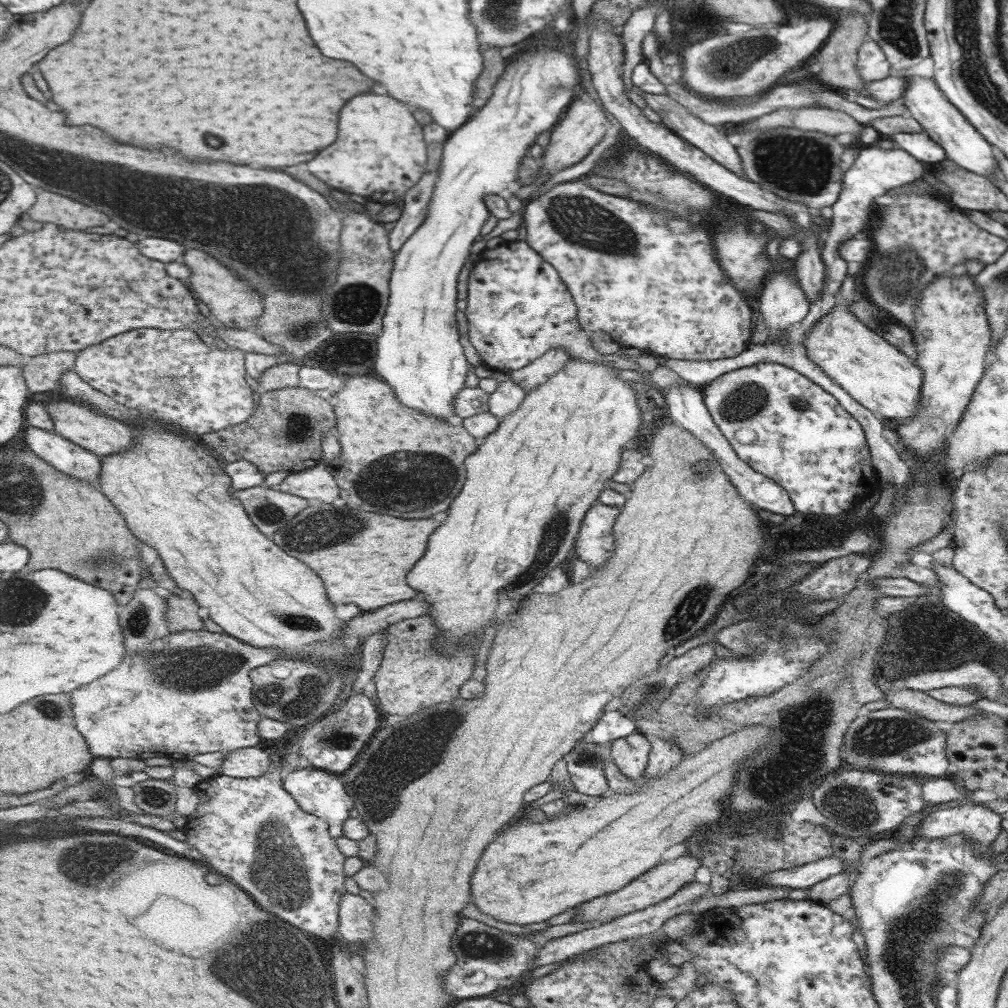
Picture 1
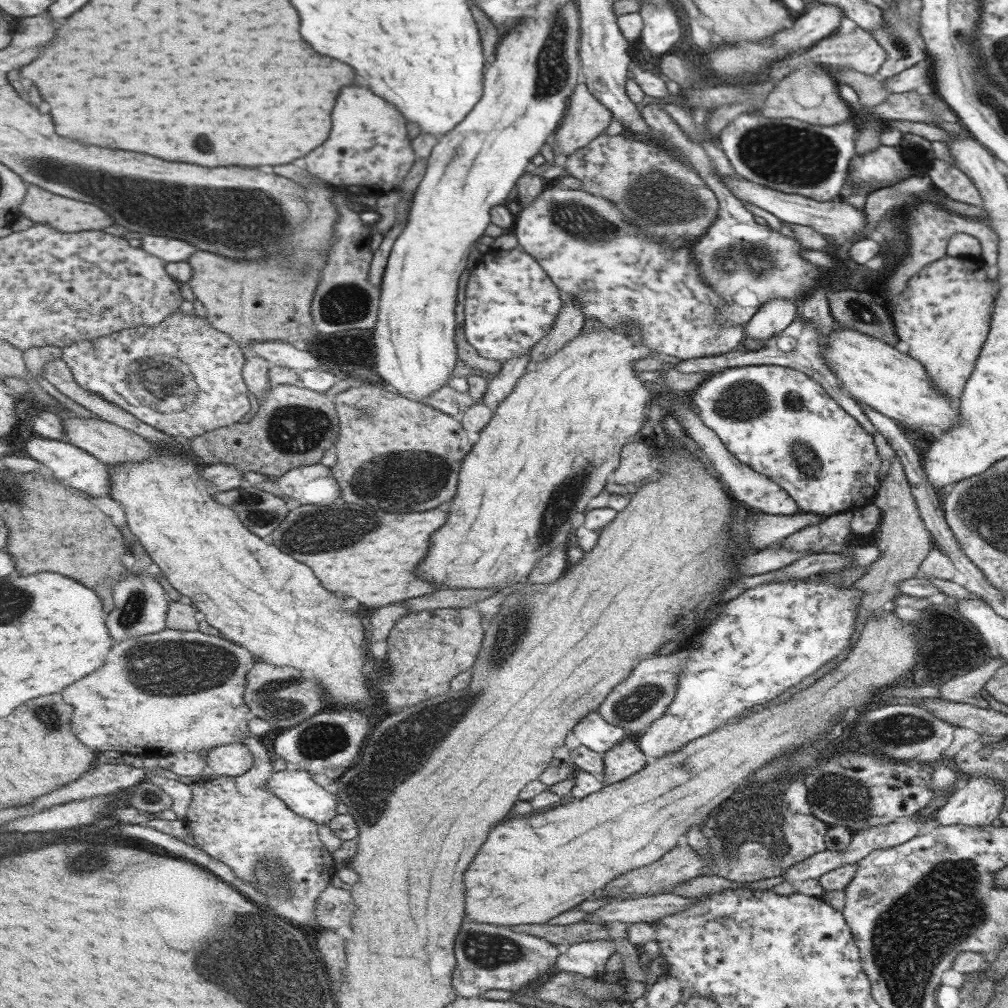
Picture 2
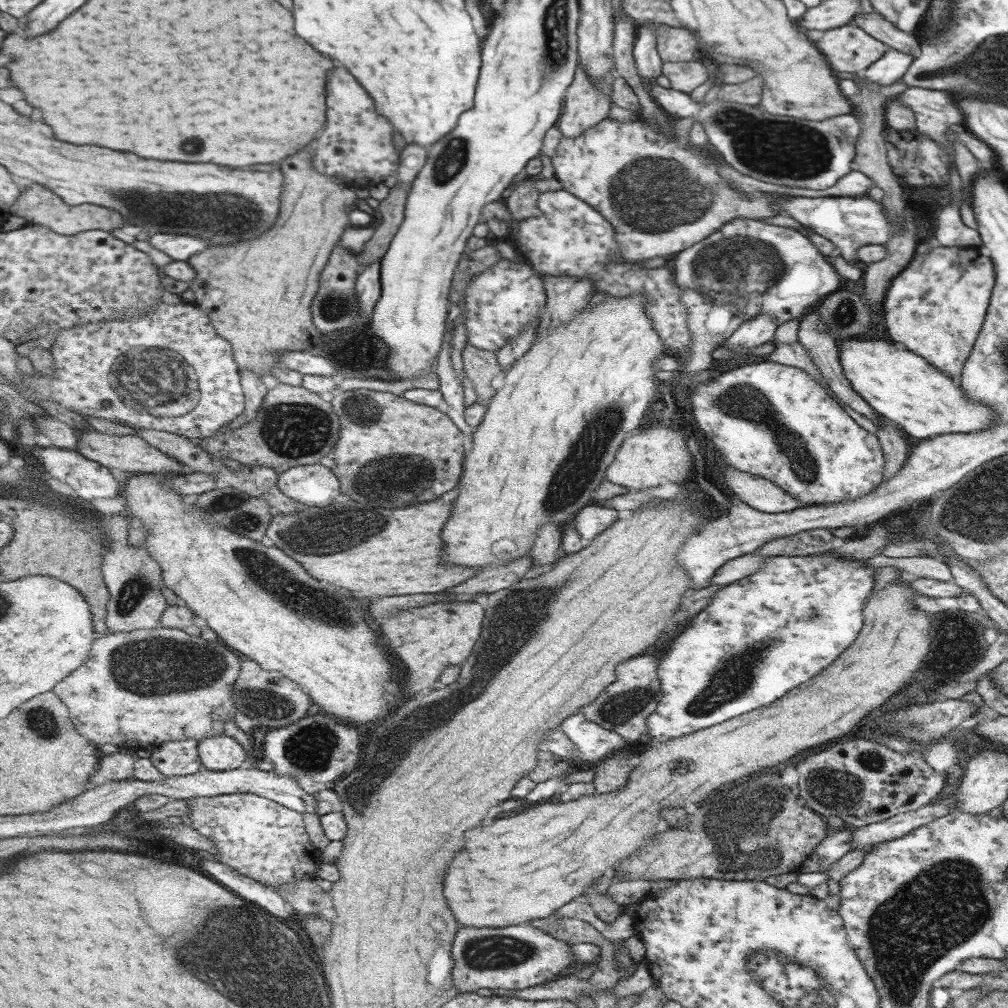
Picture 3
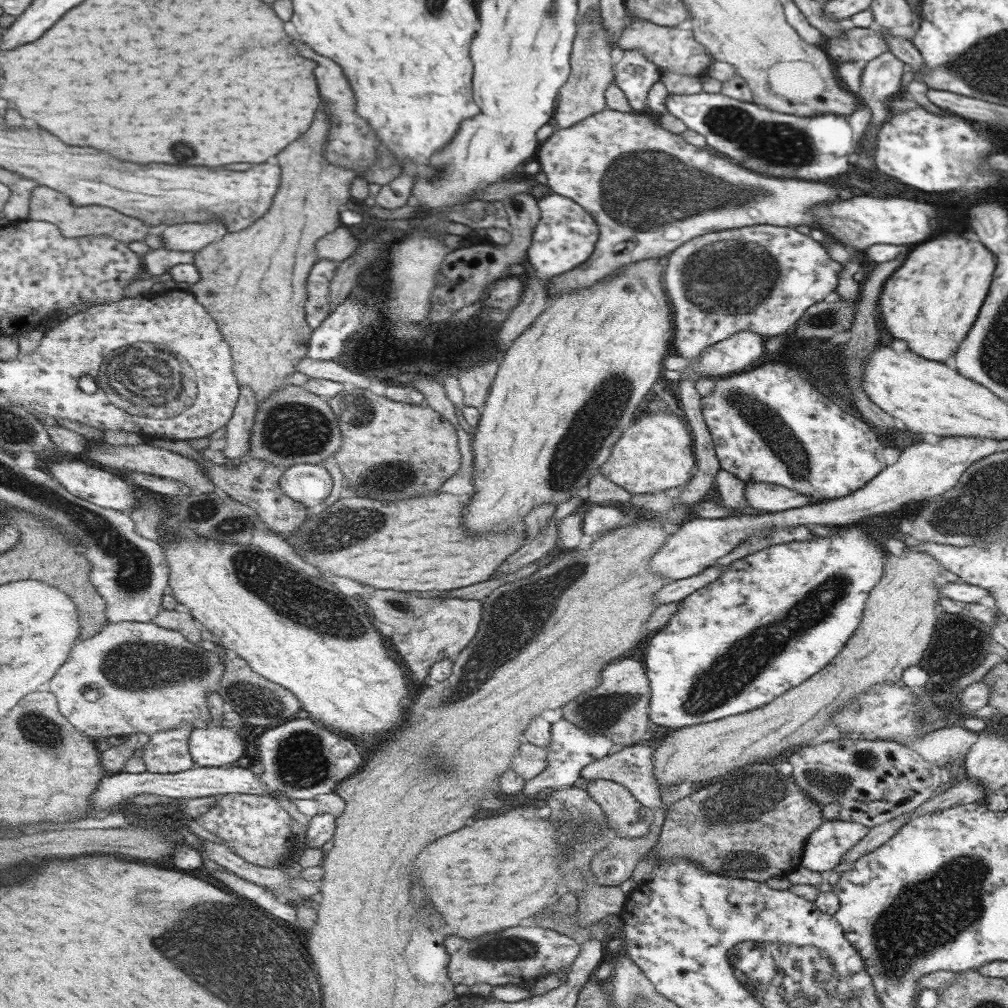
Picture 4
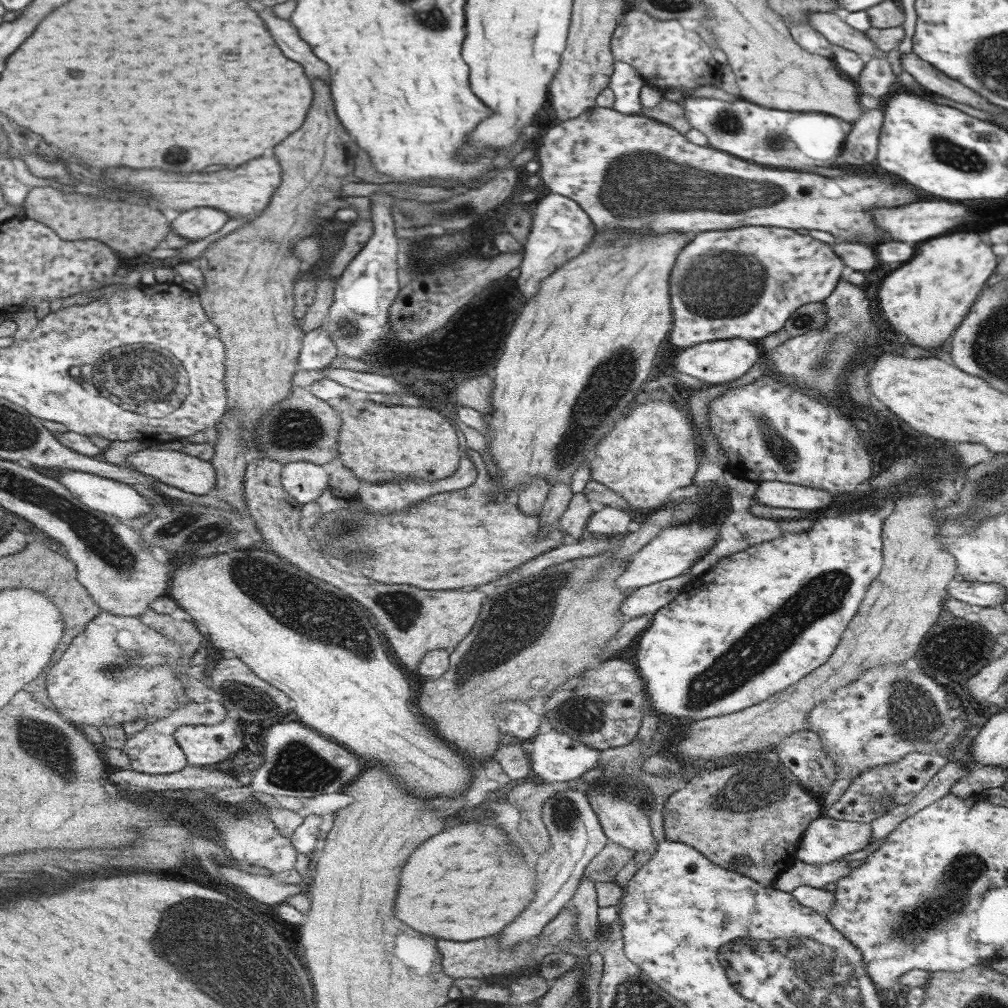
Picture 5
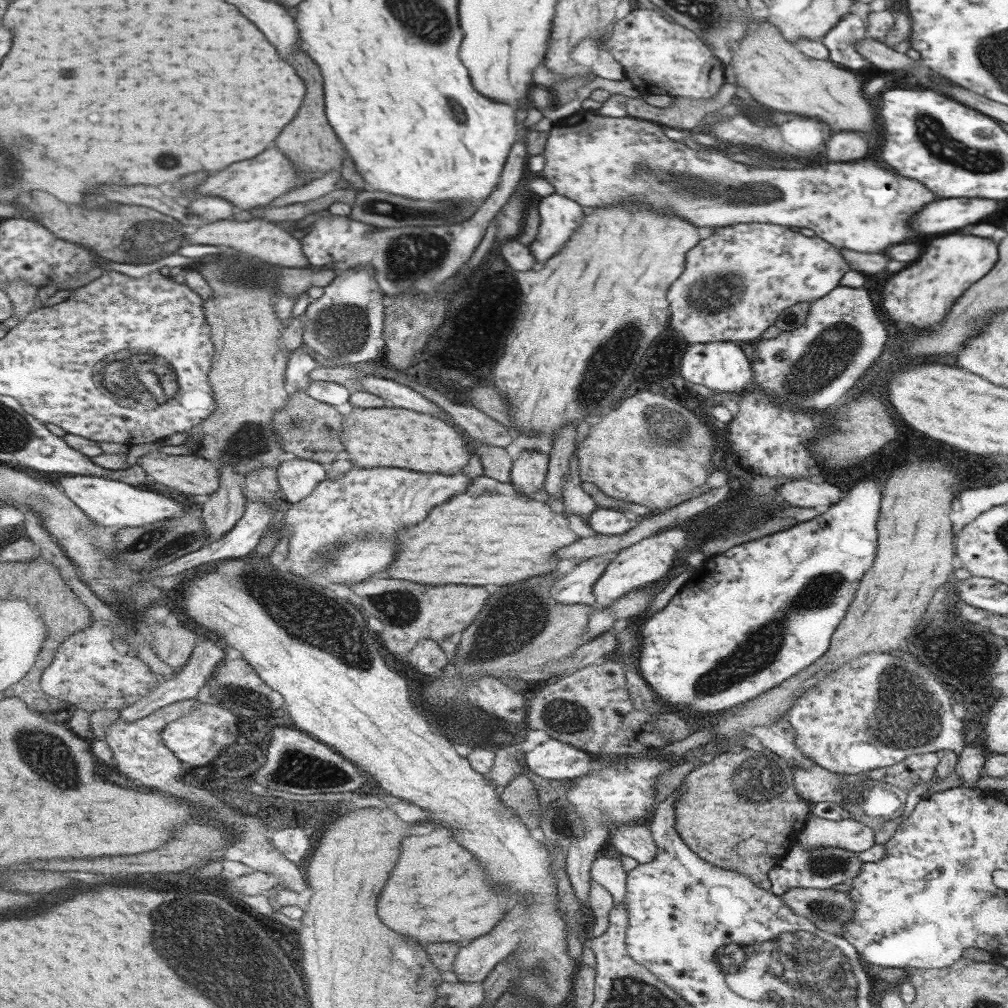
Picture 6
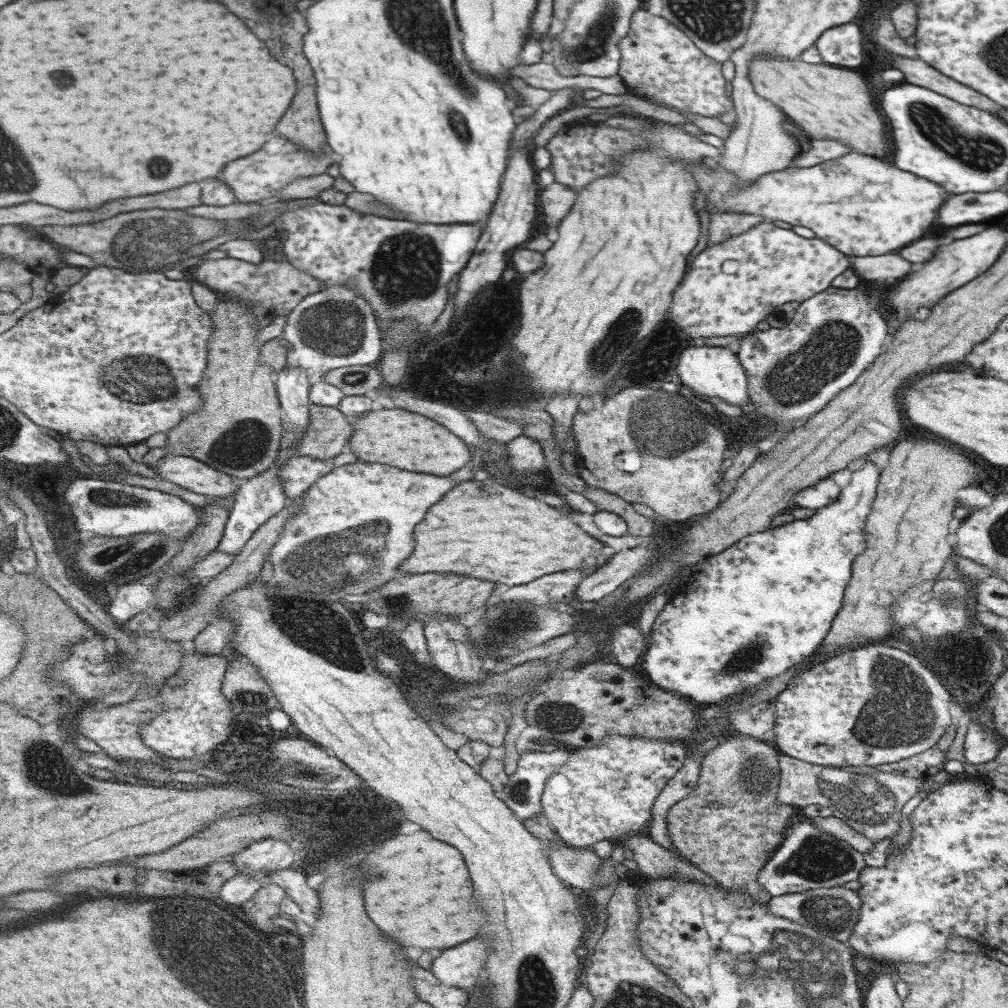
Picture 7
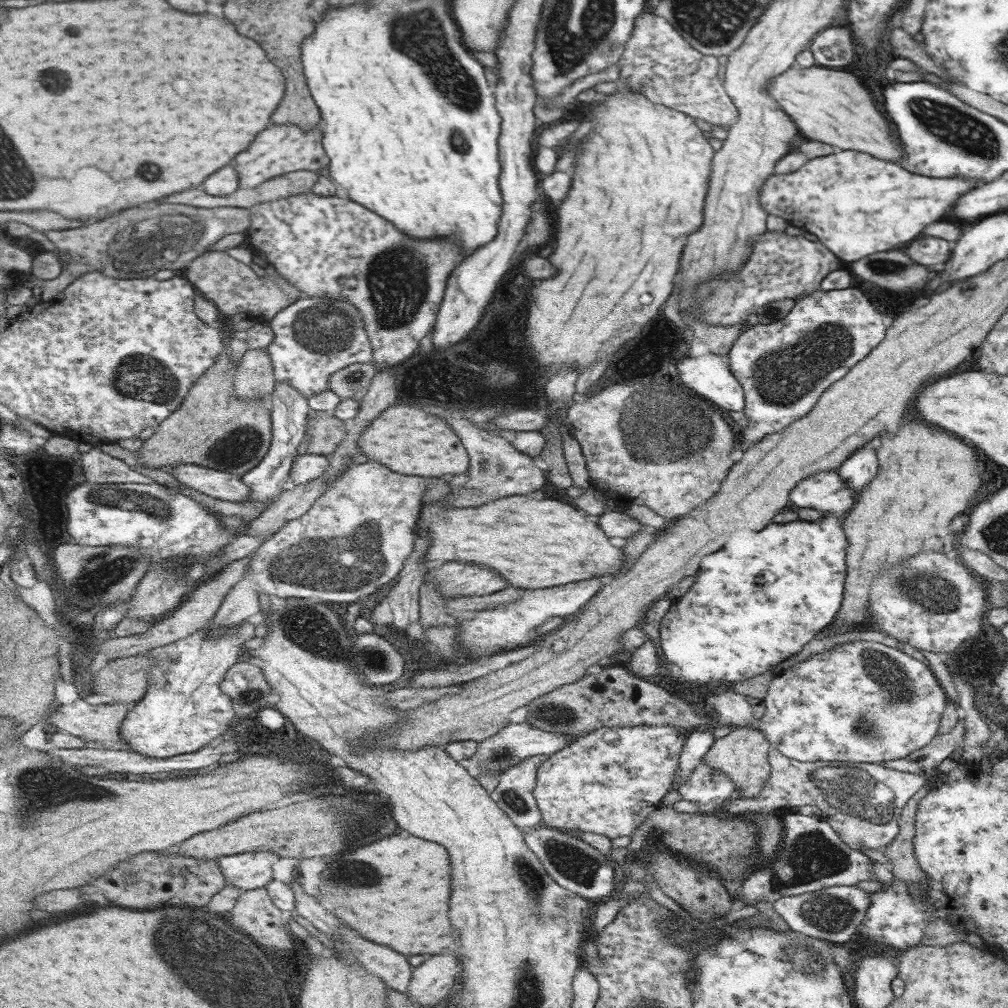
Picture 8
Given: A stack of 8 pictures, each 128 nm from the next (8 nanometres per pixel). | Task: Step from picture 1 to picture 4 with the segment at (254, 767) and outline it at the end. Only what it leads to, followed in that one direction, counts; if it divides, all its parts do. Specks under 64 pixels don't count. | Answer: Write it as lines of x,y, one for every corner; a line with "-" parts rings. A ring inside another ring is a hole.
231,725
206,728
195,728
189,738
189,748
196,766
201,767
231,767
246,753
247,748
243,738
238,736

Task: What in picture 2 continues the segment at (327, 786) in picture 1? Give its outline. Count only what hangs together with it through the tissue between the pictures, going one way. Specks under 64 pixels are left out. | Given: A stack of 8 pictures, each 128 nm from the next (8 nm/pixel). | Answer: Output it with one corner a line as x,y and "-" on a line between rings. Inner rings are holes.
299,768
296,771
277,771
270,776
268,780
269,788
281,800
284,800
297,814
303,817
308,817
310,820
318,824
328,825
337,817
337,806
339,806
340,796
338,793
332,794
327,792
323,786
319,786
313,775
306,770

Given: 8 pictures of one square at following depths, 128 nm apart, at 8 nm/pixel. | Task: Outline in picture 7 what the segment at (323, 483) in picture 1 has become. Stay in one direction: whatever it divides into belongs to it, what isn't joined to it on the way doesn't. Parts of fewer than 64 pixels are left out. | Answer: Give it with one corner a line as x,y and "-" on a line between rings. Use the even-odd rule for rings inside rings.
296,455
291,457
278,473
286,488
288,498
300,499
307,495
310,488
322,476
329,474
333,469
331,459
324,461
309,456

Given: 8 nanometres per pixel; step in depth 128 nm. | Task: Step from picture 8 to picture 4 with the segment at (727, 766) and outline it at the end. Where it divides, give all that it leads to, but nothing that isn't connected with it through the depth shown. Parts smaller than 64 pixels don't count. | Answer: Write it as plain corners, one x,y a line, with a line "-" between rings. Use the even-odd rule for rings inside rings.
763,763
742,767
707,785
699,786
678,803
665,807
665,819
658,841
646,854
652,854
660,861
684,858
729,878
751,879
760,883
767,882
767,878
787,878
791,871
799,870
802,866
806,841
824,822
823,805
815,802
795,779
792,774
779,774
775,765

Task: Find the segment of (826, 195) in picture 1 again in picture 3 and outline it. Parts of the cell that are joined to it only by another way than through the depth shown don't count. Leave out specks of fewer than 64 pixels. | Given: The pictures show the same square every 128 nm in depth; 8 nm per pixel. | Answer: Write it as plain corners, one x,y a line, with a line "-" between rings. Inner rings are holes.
651,80
646,85
654,101
674,118
692,118
701,122
709,144
724,161
755,180
793,188
825,190
833,186
841,174
849,172
853,160
853,144
857,144
859,123
851,114
829,118
825,122
807,122
787,116
773,116
759,106
738,102
723,102
716,98
709,103
693,102
689,94
675,89
664,89

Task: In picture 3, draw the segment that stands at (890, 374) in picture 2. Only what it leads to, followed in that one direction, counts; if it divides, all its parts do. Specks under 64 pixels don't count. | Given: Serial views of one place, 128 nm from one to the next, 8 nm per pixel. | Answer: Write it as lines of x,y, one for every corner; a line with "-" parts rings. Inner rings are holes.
842,338
838,361
851,388
875,411
897,426
901,426
913,438
951,434
951,432
975,432
994,425
994,412
965,400
959,388
951,384
947,374
937,372
935,366
920,355
907,350
895,350
881,340

